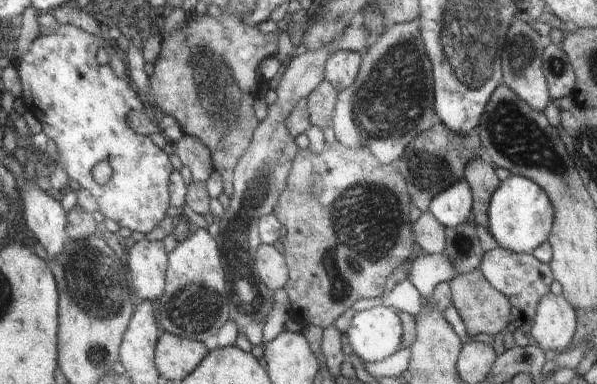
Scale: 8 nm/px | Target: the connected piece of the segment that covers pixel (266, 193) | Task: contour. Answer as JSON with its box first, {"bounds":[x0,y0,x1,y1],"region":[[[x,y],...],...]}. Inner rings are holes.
{"bounds":[215,21,370,346],"region":[[[358,21],[350,25],[340,38],[316,50],[301,49],[290,59],[276,88],[276,100],[268,106],[266,116],[255,128],[255,136],[243,157],[237,160],[233,169],[234,192],[229,207],[215,226],[217,247],[223,271],[225,287],[229,290],[229,317],[236,321],[238,331],[243,330],[253,346],[262,343],[262,331],[267,315],[273,307],[273,292],[261,281],[255,267],[255,254],[261,245],[258,221],[261,216],[274,213],[281,192],[284,191],[292,168],[292,161],[298,152],[295,138],[290,136],[286,119],[298,103],[324,80],[324,65],[328,55],[335,50],[347,50],[363,55],[370,43],[368,31]]]}

